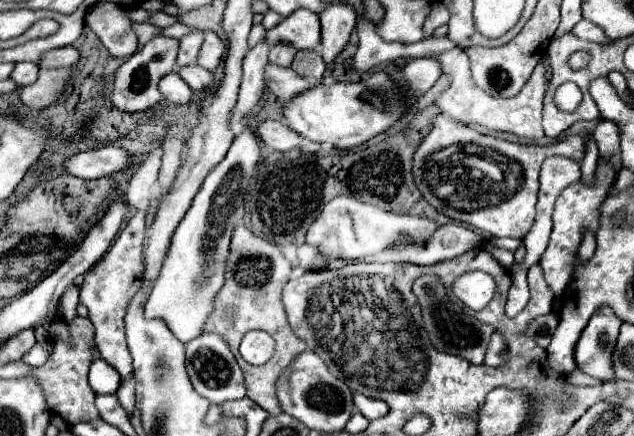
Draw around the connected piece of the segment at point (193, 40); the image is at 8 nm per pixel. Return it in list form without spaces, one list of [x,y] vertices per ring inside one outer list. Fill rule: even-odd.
[[[192,28],[192,32],[182,36],[178,42],[180,42],[180,48],[178,48],[178,66],[194,64],[198,48],[202,44],[202,30]]]

